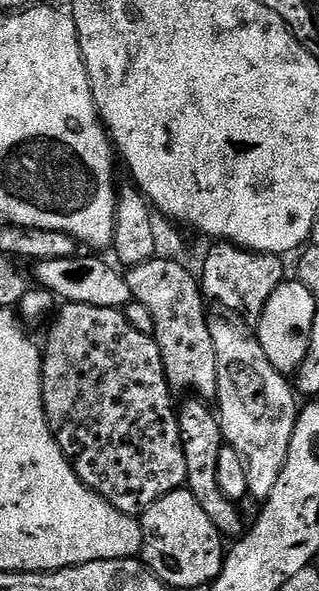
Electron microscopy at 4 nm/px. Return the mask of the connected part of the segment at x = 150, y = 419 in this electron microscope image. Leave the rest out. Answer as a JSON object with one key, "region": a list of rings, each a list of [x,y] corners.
{"region":[[[63,303],[58,308],[54,319],[55,324],[52,325],[51,332],[47,335],[47,344],[44,342],[41,347],[43,356],[43,408],[47,414],[47,423],[51,426],[51,432],[55,434],[55,440],[63,451],[63,456],[71,463],[71,467],[83,484],[96,491],[105,501],[112,503],[123,515],[142,516],[143,512],[149,509],[149,505],[153,505],[161,497],[165,497],[171,491],[176,490],[187,478],[185,453],[179,432],[177,403],[176,400],[171,400],[173,392],[165,377],[159,347],[155,344],[152,336],[137,333],[137,329],[133,329],[133,325],[129,325],[129,321],[123,315],[122,310],[114,307]]]}

